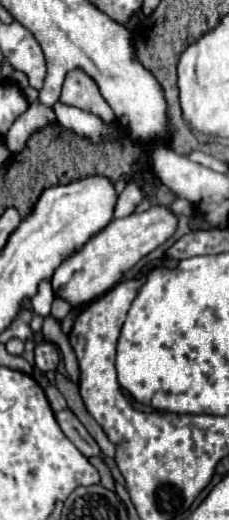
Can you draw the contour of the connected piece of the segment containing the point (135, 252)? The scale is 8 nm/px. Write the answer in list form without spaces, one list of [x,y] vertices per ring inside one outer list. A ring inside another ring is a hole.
[[[153,206],[147,212],[135,212],[127,218],[113,220],[105,230],[93,236],[81,250],[67,258],[53,274],[53,294],[73,308],[93,302],[107,290],[111,290],[127,270],[131,270],[143,256],[161,246],[177,228],[177,216],[167,206]]]

